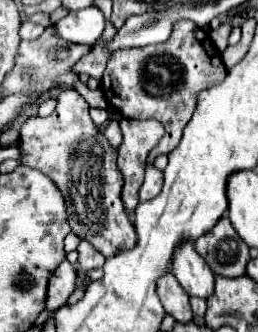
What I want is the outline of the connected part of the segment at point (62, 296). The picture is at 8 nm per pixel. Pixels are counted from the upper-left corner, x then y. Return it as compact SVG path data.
M65 259L58 266L58 270L54 272L54 276L50 278L50 290L48 290L46 310L56 310L58 306L64 306L74 290L76 290L76 270Z

